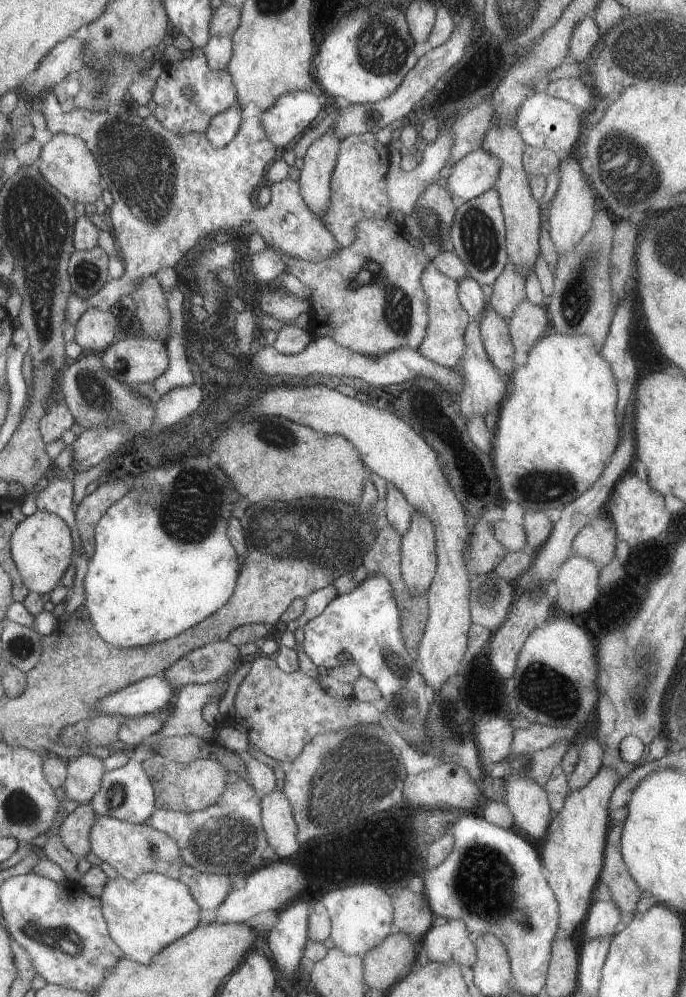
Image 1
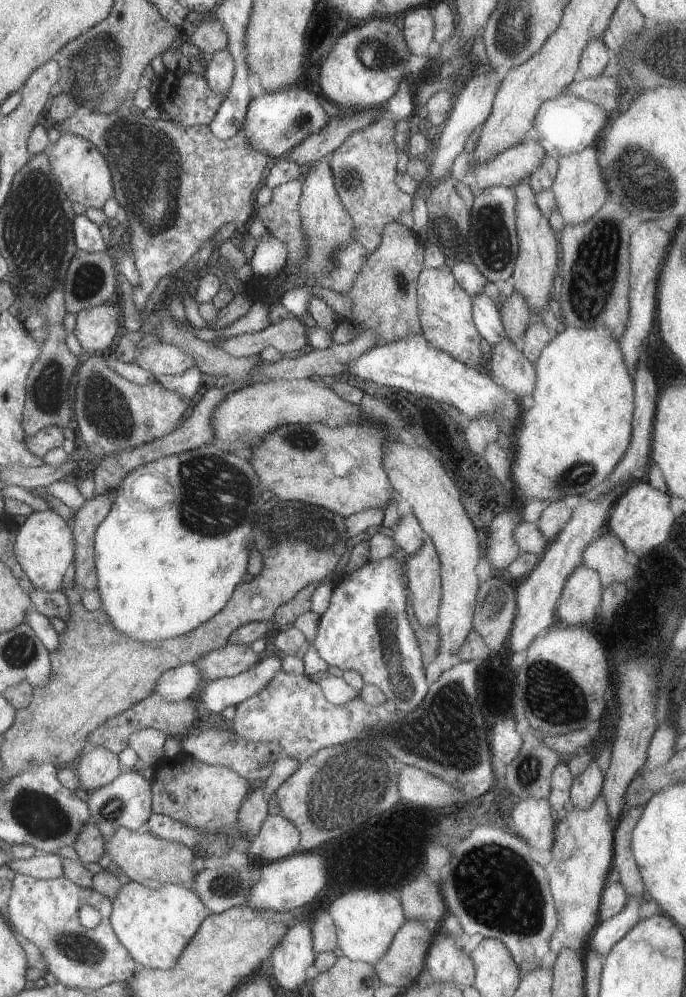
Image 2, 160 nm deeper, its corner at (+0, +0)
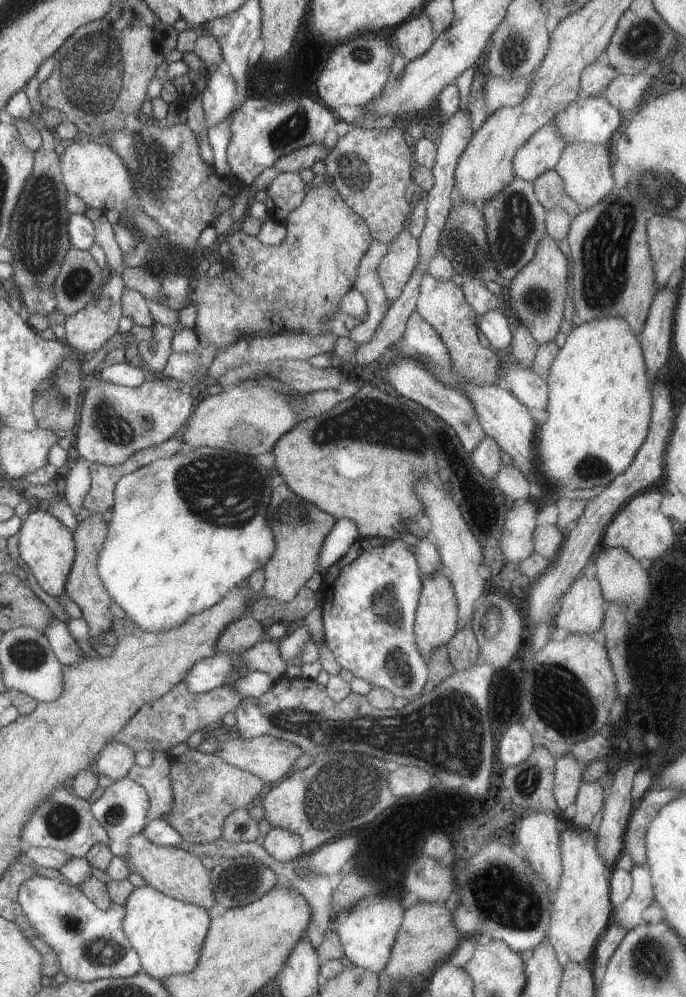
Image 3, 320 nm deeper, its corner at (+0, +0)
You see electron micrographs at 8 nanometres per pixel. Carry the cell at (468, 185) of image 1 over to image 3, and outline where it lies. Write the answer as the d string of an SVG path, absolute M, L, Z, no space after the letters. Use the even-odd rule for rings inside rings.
M554 123L543 126L516 151L513 160L516 177L530 182L555 168L567 145L556 128Z

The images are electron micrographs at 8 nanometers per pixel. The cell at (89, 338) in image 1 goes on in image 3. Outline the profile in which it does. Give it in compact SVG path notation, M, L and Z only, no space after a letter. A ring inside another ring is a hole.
M109 274L101 287L101 294L97 301L66 317L66 320L63 322L64 330L66 330L66 336L64 336L66 344L84 358L90 357L103 348L105 342L118 333L118 321L124 312L121 295L126 290L120 275Z

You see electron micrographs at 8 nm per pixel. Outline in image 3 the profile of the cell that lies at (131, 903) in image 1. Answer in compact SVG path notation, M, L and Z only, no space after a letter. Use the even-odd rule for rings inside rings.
M150 885L136 887L125 908L125 932L140 956L142 972L162 981L172 975L188 974L197 967L211 923L205 908L167 897Z

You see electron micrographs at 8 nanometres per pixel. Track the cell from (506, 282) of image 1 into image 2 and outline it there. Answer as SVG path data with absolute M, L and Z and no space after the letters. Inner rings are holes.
M514 290L505 298L499 300L500 318L506 337L518 348L523 345L522 336L526 332L526 326L532 321L530 308L526 306L526 300Z

